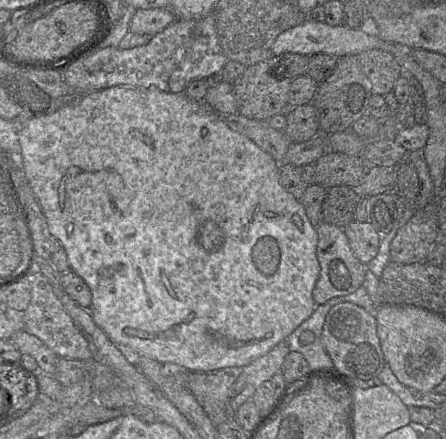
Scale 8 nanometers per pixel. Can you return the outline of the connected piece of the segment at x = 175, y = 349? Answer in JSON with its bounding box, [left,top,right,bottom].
[19,85,320,372]

